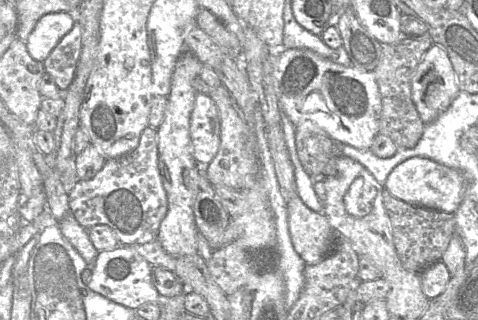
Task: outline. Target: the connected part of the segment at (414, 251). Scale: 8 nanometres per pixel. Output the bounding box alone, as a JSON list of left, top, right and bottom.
[383,189,456,273]

